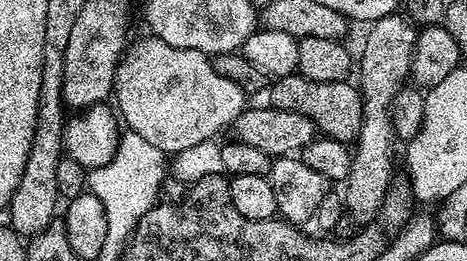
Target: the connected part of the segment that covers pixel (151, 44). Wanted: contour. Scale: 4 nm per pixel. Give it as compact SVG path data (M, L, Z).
M154 36L132 41L115 73L113 102L118 117L127 121L127 130L137 132L141 140L149 140L153 148L167 156L177 155L226 131L245 109L243 101L243 90L233 80L217 76L208 55L182 50Z

